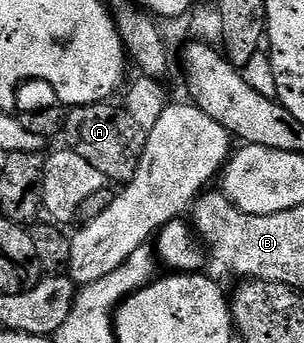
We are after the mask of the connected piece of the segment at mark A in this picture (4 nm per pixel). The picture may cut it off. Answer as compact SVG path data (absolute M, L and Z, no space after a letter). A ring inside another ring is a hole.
M114 104L73 107L64 118L64 138L70 141L67 142L69 149L84 156L84 160L111 183L125 184L134 179L138 170L142 150L146 147L147 131L142 130L128 109L117 110L110 105Z

